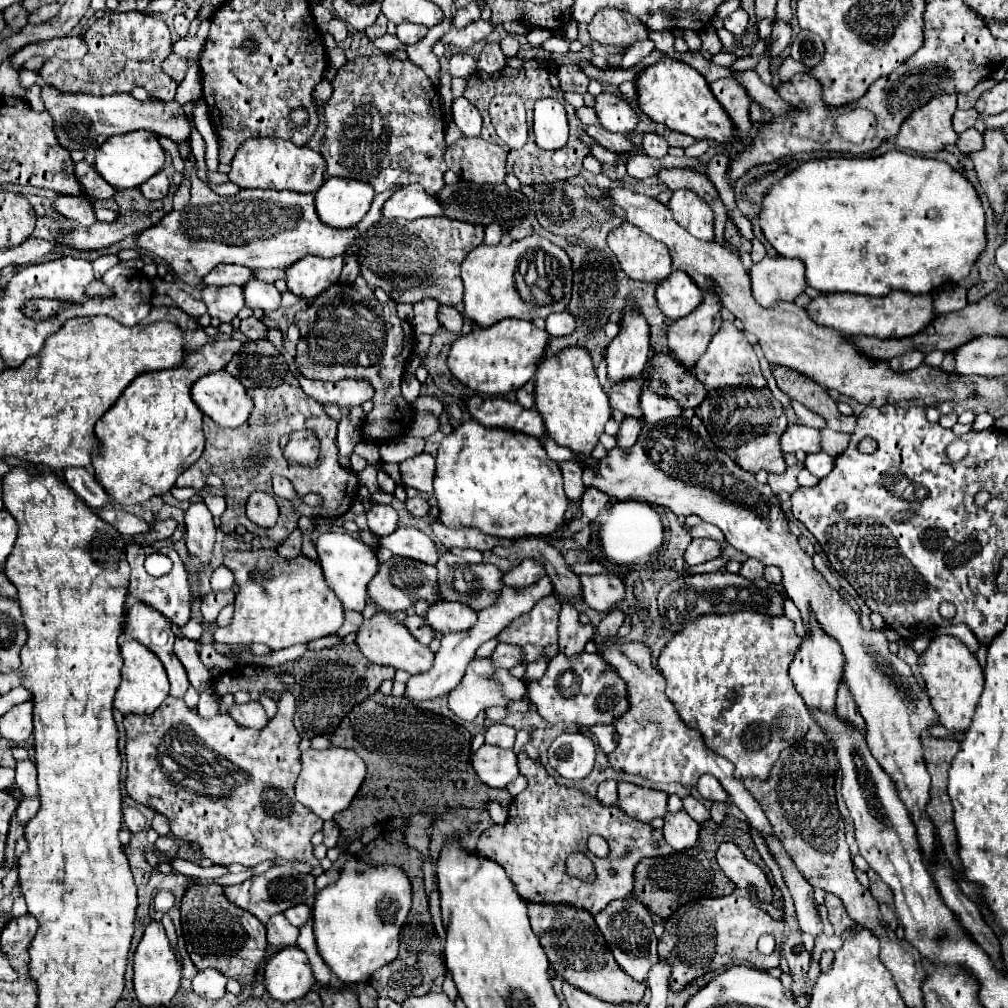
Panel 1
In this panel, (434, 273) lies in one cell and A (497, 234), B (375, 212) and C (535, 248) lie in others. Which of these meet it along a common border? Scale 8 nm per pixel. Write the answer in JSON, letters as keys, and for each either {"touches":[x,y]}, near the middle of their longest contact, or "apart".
{"A":{"touches":[484,234]},"B":{"touches":[369,227]},"C":{"touches":[460,266]}}

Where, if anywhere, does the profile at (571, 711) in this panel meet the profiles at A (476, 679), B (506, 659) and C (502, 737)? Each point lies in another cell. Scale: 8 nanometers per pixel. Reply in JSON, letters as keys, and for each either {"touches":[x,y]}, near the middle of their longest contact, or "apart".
{"A":{"touches":[527,690]},"B":"apart","C":"apart"}

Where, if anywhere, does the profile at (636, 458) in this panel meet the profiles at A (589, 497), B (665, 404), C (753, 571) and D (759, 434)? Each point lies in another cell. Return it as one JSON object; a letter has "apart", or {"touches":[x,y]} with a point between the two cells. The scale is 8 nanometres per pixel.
{"A":{"touches":[600,491]},"B":{"touches":[662,421]},"C":{"touches":[758,559]},"D":{"touches":[720,448]}}

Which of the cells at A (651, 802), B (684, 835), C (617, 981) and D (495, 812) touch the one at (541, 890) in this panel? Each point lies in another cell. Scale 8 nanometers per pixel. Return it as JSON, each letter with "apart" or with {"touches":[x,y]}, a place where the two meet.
{"A":{"touches":[630,815]},"B":{"touches":[666,841]},"C":{"touches":[563,904]},"D":{"touches":[506,820]}}

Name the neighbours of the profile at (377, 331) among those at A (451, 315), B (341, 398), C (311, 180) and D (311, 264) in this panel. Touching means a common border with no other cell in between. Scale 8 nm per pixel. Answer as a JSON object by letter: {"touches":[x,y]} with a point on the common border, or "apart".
{"A":"apart","B":{"touches":[340,380]},"C":"apart","D":{"touches":[320,294]}}

